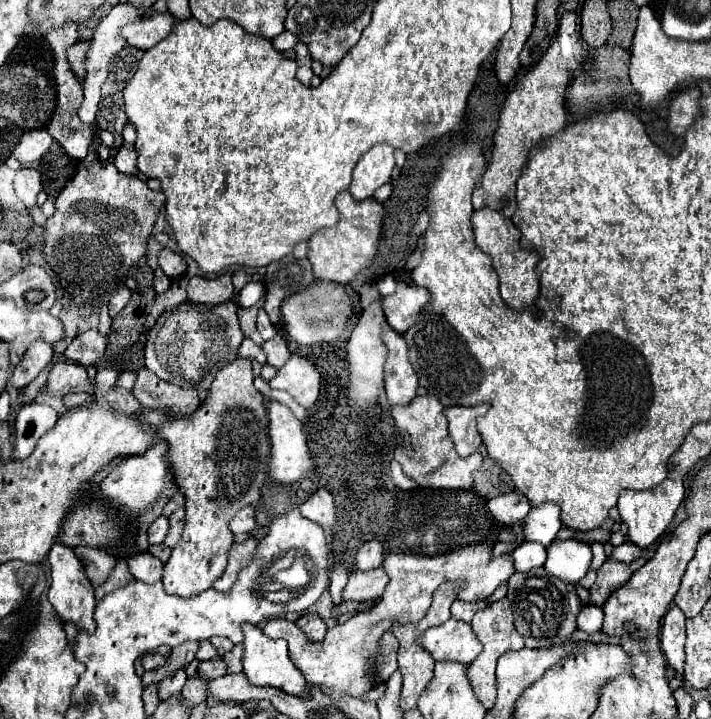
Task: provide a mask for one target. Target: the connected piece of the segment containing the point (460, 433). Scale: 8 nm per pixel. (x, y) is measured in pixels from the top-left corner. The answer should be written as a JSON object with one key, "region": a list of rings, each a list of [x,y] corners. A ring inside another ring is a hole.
{"region":[[[489,405],[477,407],[449,407],[445,409],[445,417],[449,421],[449,431],[455,443],[455,449],[461,457],[469,457],[481,445],[481,435],[477,431],[477,417],[483,413],[481,409]],[[461,411],[461,413],[459,413]]]}

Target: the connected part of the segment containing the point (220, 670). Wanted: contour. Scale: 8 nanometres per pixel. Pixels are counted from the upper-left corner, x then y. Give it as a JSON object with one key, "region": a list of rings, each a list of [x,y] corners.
{"region":[[[221,657],[203,661],[203,663],[199,663],[199,671],[201,671],[201,677],[205,677],[205,679],[223,677],[225,675],[225,661]]]}

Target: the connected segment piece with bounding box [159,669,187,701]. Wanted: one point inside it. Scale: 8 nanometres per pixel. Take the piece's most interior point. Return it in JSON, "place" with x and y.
{"place":[172,686]}

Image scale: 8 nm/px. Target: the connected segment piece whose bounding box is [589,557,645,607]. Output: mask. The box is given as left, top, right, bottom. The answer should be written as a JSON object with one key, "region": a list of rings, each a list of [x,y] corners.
{"region":[[[643,557],[635,559],[629,563],[629,571],[627,571],[627,563],[619,563],[619,561],[611,561],[607,559],[599,571],[597,571],[597,583],[589,589],[589,605],[597,605],[603,607],[603,603],[607,601],[607,597],[617,591],[619,587],[623,587],[627,583],[627,579],[643,565]]]}

